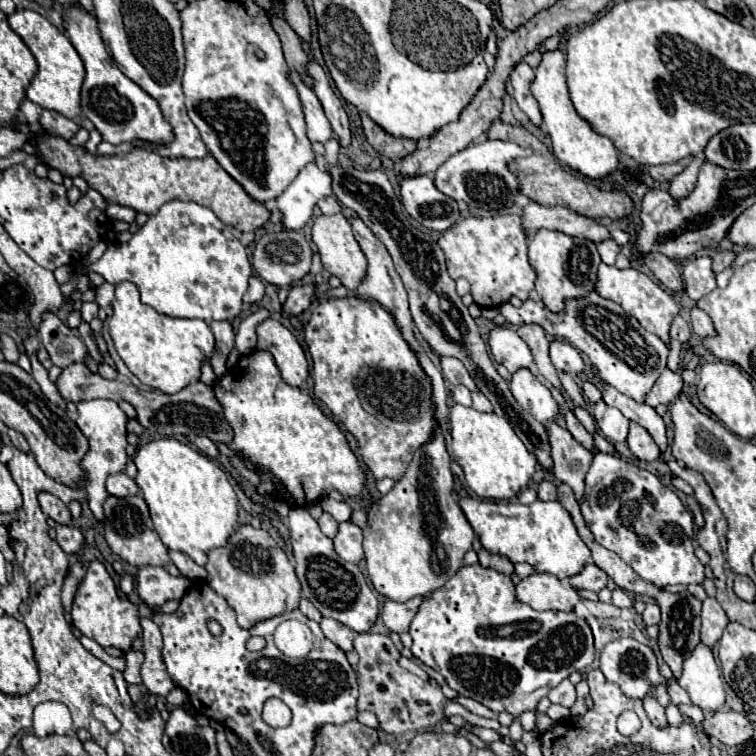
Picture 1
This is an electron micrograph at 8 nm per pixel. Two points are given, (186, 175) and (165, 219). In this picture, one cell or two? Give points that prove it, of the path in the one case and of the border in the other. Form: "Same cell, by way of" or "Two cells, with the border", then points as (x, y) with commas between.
Two cells, with the border (146, 218), (156, 215), (164, 204), (174, 200), (181, 200), (195, 202), (200, 204), (200, 206), (210, 208), (226, 226), (232, 229)

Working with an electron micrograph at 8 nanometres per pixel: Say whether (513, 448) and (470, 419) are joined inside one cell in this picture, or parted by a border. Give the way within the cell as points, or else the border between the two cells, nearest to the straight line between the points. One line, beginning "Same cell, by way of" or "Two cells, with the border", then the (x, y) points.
Same cell, by way of (492, 425)

